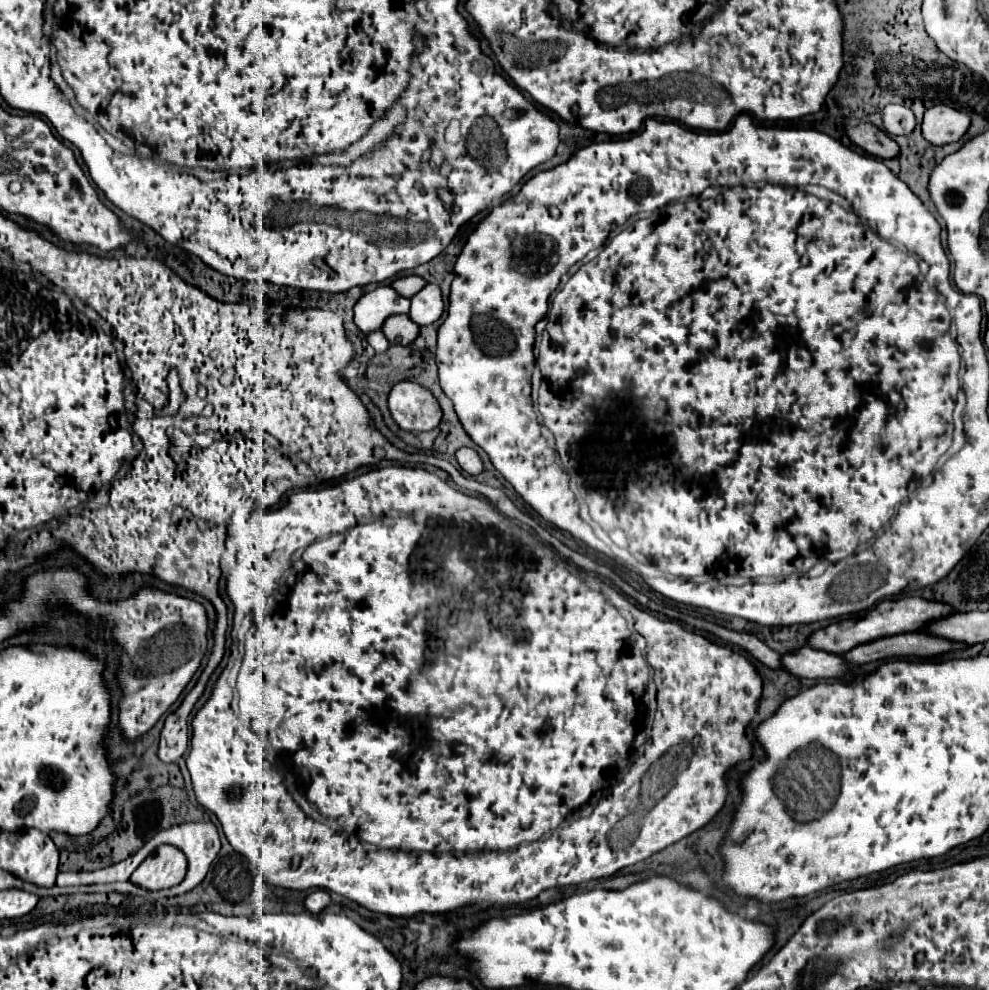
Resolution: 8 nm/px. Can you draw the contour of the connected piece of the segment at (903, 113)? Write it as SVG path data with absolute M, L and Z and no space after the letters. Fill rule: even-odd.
M888 104L882 110L882 122L884 122L884 130L890 136L910 134L916 126L916 118L914 118L912 110L906 106L900 106L900 104Z

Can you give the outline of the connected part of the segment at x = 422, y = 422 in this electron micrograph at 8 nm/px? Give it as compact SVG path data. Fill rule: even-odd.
M404 380L394 384L388 394L392 420L406 432L428 432L442 420L438 400L424 386Z

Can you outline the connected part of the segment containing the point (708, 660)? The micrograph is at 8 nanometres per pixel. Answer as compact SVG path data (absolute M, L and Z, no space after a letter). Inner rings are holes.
M386 466L386 468L380 468L380 470L372 470L372 472L366 472L366 474L362 474L362 476L356 476L356 478L350 478L350 480L344 480L344 482L340 482L340 484L336 484L336 486L328 486L328 488L310 488L310 490L300 490L300 492L296 492L296 494L292 494L292 496L290 496L290 500L288 500L288 504L286 504L286 506L282 506L282 508L278 508L278 510L272 510L272 512L270 512L270 514L266 514L266 530L270 530L270 534L274 534L274 542L270 542L270 550L278 550L278 554L292 554L292 556L294 556L294 554L296 554L296 552L298 552L298 550L302 550L302 554L300 554L300 558L298 558L298 560L296 560L296 562L292 562L292 566L290 566L290 568L292 568L292 570L286 570L286 572L288 572L288 576L284 576L284 578L282 578L282 580L280 580L280 588L278 588L278 592L276 592L276 594L274 594L274 596L272 596L272 598L270 598L270 600L272 600L272 602L270 602L270 604L272 604L272 612L270 612L270 614L268 614L268 616L264 616L264 618L258 618L258 620L256 620L256 626L258 626L258 630L260 630L260 642L262 642L262 648L260 648L260 656L262 656L262 672L264 672L264 678L266 678L266 676L268 676L268 686L266 686L266 690L268 690L268 694L266 694L266 690L264 690L264 694L262 694L262 696L260 696L260 702L258 702L258 706L254 706L254 712L248 712L248 714L246 714L246 716L244 716L244 712L242 712L242 692L240 692L240 718L246 718L246 722L248 722L248 726L250 726L250 728L254 728L254 730L256 730L256 732L258 732L258 734L260 734L260 736L262 736L262 738L264 738L264 740L266 740L266 742L268 742L268 746L272 746L272 748L274 748L274 752L278 752L278 754L276 754L276 760L280 760L280 768L284 768L284 766L288 766L288 768L286 768L286 770L280 770L280 768L278 768L278 766L276 766L276 762L274 762L274 758L268 758L268 746L266 746L266 742L264 742L264 740L262 740L262 738L258 738L258 736L256 736L256 734L254 734L254 730L250 730L250 728L246 728L246 726L244 726L244 732L242 732L242 734L238 734L238 736L236 736L236 716L234 716L234 712L232 712L232 708L230 708L230 700L228 700L228 696L232 696L232 688L230 688L230 684L228 684L228 682L226 682L226 674L222 674L222 676L220 676L220 680L218 680L218 682L216 682L216 686L214 686L214 692L212 692L212 696L210 696L210 700L208 700L208 702L206 702L206 704L204 704L204 706L202 706L202 708L200 708L200 710L198 710L198 714L196 714L196 716L194 716L194 720L192 720L192 728L194 728L194 736L192 736L192 748L190 748L190 754L188 754L188 758L186 758L186 764L188 764L188 770L190 770L190 774L192 774L192 784L194 784L194 792L196 792L196 800L198 800L198 802L200 802L200 804L202 804L202 806L204 806L204 808L206 808L206 810L210 810L210 812L214 812L214 814L216 814L216 818L218 818L218 820L220 820L220 824L222 824L222 830L224 830L224 834L226 834L226 840L228 840L228 842L230 842L230 846L232 846L232 848L234 848L234 850L236 850L236 852L238 852L238 854L242 854L242 856L246 856L246 858L248 858L248 860L250 860L250 862L254 862L254 864L256 864L256 866L258 866L258 868L260 868L260 872L262 872L262 876L264 876L264 878L266 878L266 882L268 882L268 884L272 884L272 886L280 886L280 888L288 888L288 890L310 890L310 888L324 888L324 890L332 890L332 892L336 892L336 894L340 894L340 896L346 896L346 898L348 898L348 900L352 900L352 902L356 902L356 904L360 904L360 906L364 906L364 908L368 908L368 910L372 910L372 912L380 912L380 914L388 914L388 916L416 916L416 915L418 915L418 914L421 914L421 913L430 913L430 914L435 914L435 913L444 913L444 912L445 912L445 913L448 913L448 912L450 912L450 910L458 910L458 908L464 908L464 906L472 906L472 904L484 904L484 902L490 902L490 904L496 904L496 902L498 902L498 904L514 904L514 902L526 902L526 900L532 900L532 898L536 898L536 896L538 896L538 894L540 894L540 892L542 892L542 890L548 890L548 888L558 888L558 886L572 886L572 884L580 884L580 882L588 882L588 880L596 880L596 878L604 878L604 876L612 876L612 874L614 874L614 872L618 872L618 870L622 870L622 868L626 868L626 866L632 866L632 864L636 864L636 862L640 862L640 860L646 860L646 858L648 858L648 856L652 856L652 854L656 854L656 852L660 852L660 850L664 850L664 848L666 848L666 846L670 846L670 844L674 844L674 842L678 842L678 840L682 840L682 838L686 838L686 836L690 836L690 834L692 834L692 832L696 832L696 830L700 830L700 828L702 828L702 826L706 826L706 824L708 824L708 822L710 822L710 820L712 820L712 818L714 818L714 814L716 814L716 812L718 812L718 810L720 810L720 808L722 808L722 806L724 806L724 800L726 800L726 784L724 784L724 774L726 774L726 770L728 770L728 768L730 768L730 766L732 766L732 764L738 764L738 762L742 762L742 760L748 760L748 758L750 758L750 756L752 756L752 746L750 746L750 742L748 742L748 740L746 740L746 726L748 726L748 722L750 722L750 720L752 720L752 716L754 716L754 714L756 714L756 708L758 708L758 700L760 700L760 694L762 694L762 680L760 680L760 676L758 676L758 672L756 672L756 670L754 670L754 666L752 666L752 664L750 664L750 662L748 662L748 658L744 658L744 656L740 656L740 654L736 654L736 652L732 652L732 650L730 650L730 648L728 648L728 646L718 646L718 644L714 644L714 642L710 642L710 640L706 640L706 638L704 638L704 636L700 636L700 634L694 634L694 632L688 632L688 630L684 630L684 628L682 628L682 626L680 626L680 624L672 624L672 622L670 622L670 620L660 620L660 618L656 618L656 616L654 616L654 615L653 615L653 614L652 614L652 613L651 613L651 612L648 612L648 611L646 611L646 610L645 610L645 612L644 612L644 610L641 610L641 609L640 609L640 608L636 608L636 606L635 606L635 605L634 605L634 604L632 604L632 603L631 603L631 602L630 602L630 601L629 601L629 600L628 600L628 599L627 599L627 598L626 598L626 597L625 597L625 596L624 596L624 595L623 595L623 594L622 594L622 593L621 593L621 592L620 592L620 591L619 591L619 590L618 590L618 589L617 589L617 588L615 588L615 587L614 587L614 586L608 586L608 584L604 584L604 582L602 582L602 581L601 581L601 580L600 580L600 579L599 579L599 578L596 578L596 579L594 579L594 580L586 580L586 581L584 581L584 580L582 580L582 579L581 579L581 578L580 578L580 576L579 576L579 574L578 574L578 568L570 568L570 567L571 567L571 566L570 566L570 565L568 565L568 563L567 563L567 560L566 560L566 559L565 559L565 558L563 558L563 557L561 557L561 556L560 556L560 555L559 555L559 554L558 554L558 553L556 553L556 552L555 552L555 551L552 551L552 550L548 550L548 548L546 548L546 544L542 544L542 542L540 542L540 540L538 540L538 538L536 538L536 536L532 536L532 534L530 534L530 530L522 530L522 528L520 528L520 526L518 526L518 524L516 524L516 522L514 522L514 520L510 520L510 518L504 518L504 516L502 516L502 514L498 514L498 512L496 512L496 508L494 508L494 506L492 506L492 505L491 505L491 504L490 504L490 503L489 503L489 502L488 502L488 501L487 501L487 500L485 500L485 499L484 499L484 498L482 498L482 497L473 497L473 496L469 496L469 495L466 495L466 494L464 494L464 493L460 493L460 492L458 492L458 491L456 491L456 490L455 490L455 489L454 489L454 488L453 488L453 487L452 487L452 486L451 486L451 485L450 485L450 484L449 484L449 483L448 483L448 482L447 482L447 481L444 481L444 480L442 480L442 479L440 479L440 478L439 478L439 477L438 477L438 476L436 476L436 475L435 475L435 474L430 474L430 472L428 472L428 470L424 470L424 468L412 468L412 466ZM649 684L653 684L653 685L651 685L651 686L652 686L652 687L651 687L651 688L653 688L653 689L650 689L650 690L652 690L652 691L653 691L653 692L654 692L654 686L655 686L655 689L656 689L656 695L644 695L644 694L646 694L646 689L647 689L647 688L648 688L648 686L649 686ZM655 711L656 711L656 718L654 718L654 726L652 726L652 734L650 734L650 740L648 740L648 742L646 742L646 750L644 750L644 754L642 754L642 756L640 756L640 758L636 758L636 762L634 762L634 764L632 764L632 766L630 766L630 770L626 770L626 768L628 768L628 760L630 760L630 754L632 754L632 750L634 750L634 749L636 749L636 748L638 748L638 747L640 747L640 746L642 746L642 745L643 745L643 744L644 744L644 743L645 743L645 736L646 736L646 735L645 735L645 732L644 732L644 730L642 730L642 729L643 729L643 727L642 727L642 720L643 720L643 719L645 719L645 717L646 717L646 716L647 716L647 713L650 713L650 712L655 712ZM682 744L686 744L686 746L692 746L692 750L694 750L694 756L692 756L692 758L688 758L688 754L684 754L684 752L682 752L682 750L680 750L680 748L672 748L672 746L682 746ZM674 758L688 758L688 762L686 762L686 770L682 770L682 772L680 772L680 774L676 774L676 780L672 780L672 782L674 782L674 786L672 786L672 788L670 788L670 790L668 790L668 792L666 792L666 794L664 794L664 796L662 796L662 798L660 798L660 800L656 800L656 802L654 802L654 804L652 804L652 806L650 806L650 808L646 808L646 806L644 806L644 804L642 804L642 802L646 802L646 800L644 800L644 798L646 798L646 796L644 796L644 794L650 794L650 792L652 792L652 790L650 790L650 788L654 788L654 790L656 790L656 786L664 786L664 780L662 780L662 774L668 774L668 764L670 764L670 762L674 762ZM584 806L588 806L588 808L592 808L592 812L590 812L590 814L586 814L586 820L584 820L584 818L582 818L582 814L580 814L580 810L582 810L582 808L584 808ZM312 812L316 812L316 814L320 814L320 816L324 816L324 820L336 820L336 822L332 822L332 823L331 823L331 825L333 825L333 826L327 826L327 825L325 825L325 822L322 822L322 823L320 823L320 822L317 822L317 823L316 823L316 825L318 825L318 827L316 827L316 828L318 828L318 829L317 829L317 830L310 830L310 816L312 816ZM632 814L636 814L636 820L634 820L634 822L626 822L626 818L628 818L628 816L632 816ZM612 830L616 830L616 840L612 840L612 838L610 838L610 834L612 834Z

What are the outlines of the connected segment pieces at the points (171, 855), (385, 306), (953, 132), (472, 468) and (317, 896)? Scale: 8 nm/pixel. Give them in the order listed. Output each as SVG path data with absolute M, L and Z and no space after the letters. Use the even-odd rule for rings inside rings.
M160 846L130 876L130 882L144 890L164 890L176 886L186 876L186 856L174 846Z
M378 286L372 292L366 292L354 306L354 322L356 326L368 334L372 330L380 330L384 320L392 314L408 314L410 300L402 298L390 286Z
M932 106L924 112L922 136L936 146L958 142L970 126L970 118L950 106Z
M460 448L456 452L456 460L458 460L460 468L466 470L468 474L472 474L472 476L476 476L476 474L480 474L484 470L480 456L472 448Z
M316 890L316 892L312 892L312 894L304 900L304 906L306 906L308 912L312 912L312 914L320 914L328 904L330 904L330 894L324 892L324 890Z

